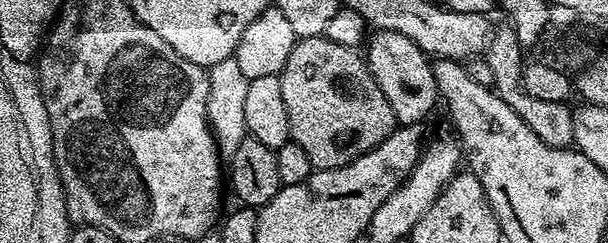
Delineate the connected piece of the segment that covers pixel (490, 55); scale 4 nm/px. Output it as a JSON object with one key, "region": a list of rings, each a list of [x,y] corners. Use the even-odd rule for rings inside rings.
{"region":[[[498,25],[489,39],[489,44],[485,49],[484,58],[491,71],[494,73],[495,82],[493,88],[523,120],[541,141],[552,148],[566,148],[573,144],[574,120],[572,109],[566,103],[545,102],[536,99],[533,95],[527,94],[521,86],[522,74],[524,72],[525,55],[524,49],[518,42],[512,25]]]}

